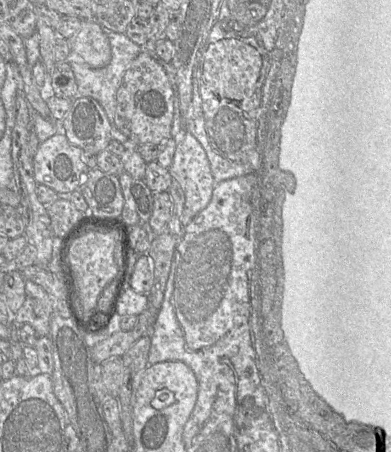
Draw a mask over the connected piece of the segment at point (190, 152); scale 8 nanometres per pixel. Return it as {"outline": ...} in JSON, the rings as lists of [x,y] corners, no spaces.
{"outline":[[[182,128],[180,132],[174,136],[174,140],[176,148],[168,170],[173,180],[181,186],[185,195],[181,224],[186,226],[209,204],[217,182],[212,175],[206,152],[194,136]]]}

